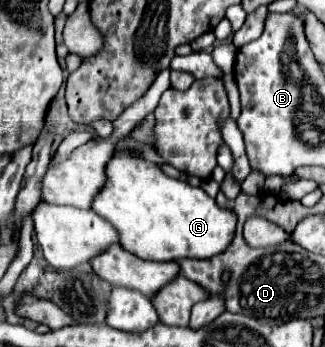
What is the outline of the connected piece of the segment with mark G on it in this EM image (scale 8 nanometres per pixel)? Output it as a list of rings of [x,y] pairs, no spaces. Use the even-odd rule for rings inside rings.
[[[115,150],[113,158],[105,168],[105,184],[93,198],[91,210],[97,212],[101,218],[111,222],[111,226],[119,234],[119,244],[143,258],[143,260],[175,260],[175,258],[211,258],[215,254],[225,252],[229,240],[233,240],[235,230],[235,216],[229,210],[217,206],[217,202],[207,196],[199,186],[191,186],[187,182],[169,178],[155,162],[135,158],[127,152]]]

